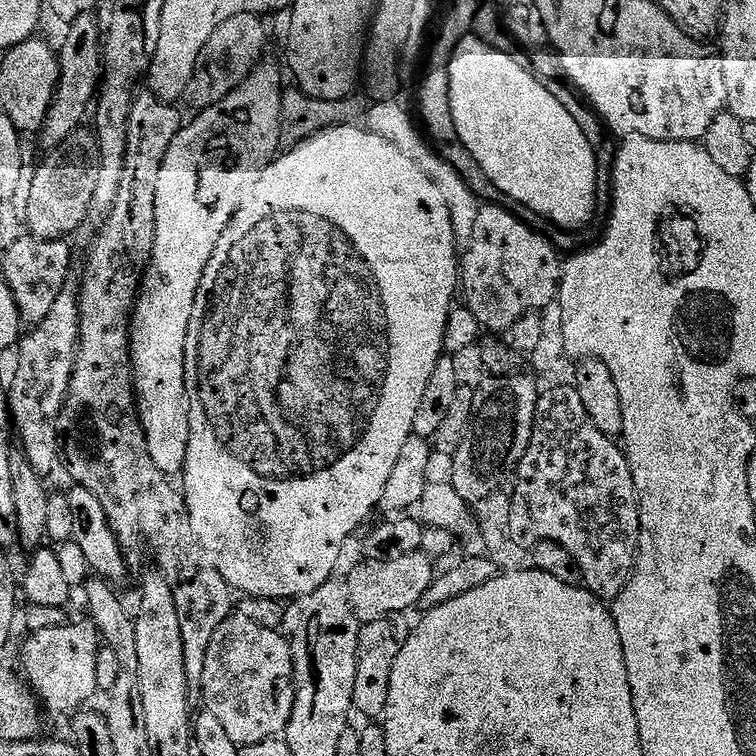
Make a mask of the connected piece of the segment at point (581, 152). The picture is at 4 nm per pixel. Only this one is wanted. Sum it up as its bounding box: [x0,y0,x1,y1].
[448,38,592,224]

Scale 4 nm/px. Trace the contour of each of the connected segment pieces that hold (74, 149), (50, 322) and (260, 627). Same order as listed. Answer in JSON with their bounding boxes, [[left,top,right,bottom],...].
[[22,126,100,240],[8,283,80,470],[202,614,296,746]]

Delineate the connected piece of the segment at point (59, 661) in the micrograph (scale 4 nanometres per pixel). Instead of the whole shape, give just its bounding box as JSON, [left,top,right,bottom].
[23,622,102,714]

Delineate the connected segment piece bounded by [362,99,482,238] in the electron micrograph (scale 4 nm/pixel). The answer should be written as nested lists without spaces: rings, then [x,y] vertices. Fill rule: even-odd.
[[[395,99],[375,101],[371,105],[373,108],[370,109],[369,107],[363,113],[363,127],[367,128],[370,134],[378,134],[378,138],[386,138],[386,142],[398,146],[398,150],[402,150],[402,154],[406,154],[406,158],[414,161],[427,174],[440,187],[448,203],[448,210],[452,215],[452,226],[456,231],[457,237],[467,238],[472,236],[474,234],[474,222],[478,222],[478,214],[482,207],[481,201],[477,200],[476,195],[466,186],[466,182],[462,182],[459,174],[445,160],[440,159],[436,155],[423,131],[418,127],[413,113],[411,116],[402,105],[396,103]]]

